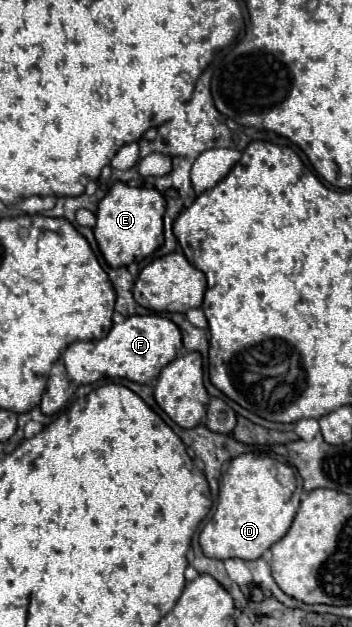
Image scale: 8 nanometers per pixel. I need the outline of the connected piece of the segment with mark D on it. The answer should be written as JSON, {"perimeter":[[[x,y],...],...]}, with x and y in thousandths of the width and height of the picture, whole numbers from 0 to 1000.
{"perimeter":[[[690,722],[668,729],[625,766],[622,805],[599,831],[565,853],[571,876],[605,892],[736,892],[781,863],[793,863],[849,812],[855,761],[844,751],[759,726]]]}

